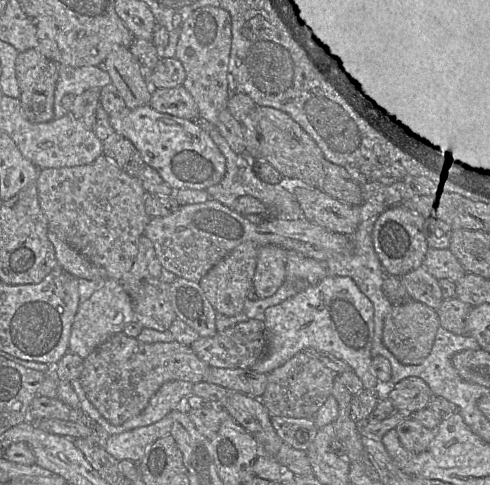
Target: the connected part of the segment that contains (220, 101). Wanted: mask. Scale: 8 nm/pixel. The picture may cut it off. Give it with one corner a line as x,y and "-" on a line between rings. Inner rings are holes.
205,6
193,11
183,23
181,35
176,47
175,58
181,62
185,71
183,87
195,101
199,118
216,126
221,111
227,108
228,102
228,67
231,51
231,17
221,8

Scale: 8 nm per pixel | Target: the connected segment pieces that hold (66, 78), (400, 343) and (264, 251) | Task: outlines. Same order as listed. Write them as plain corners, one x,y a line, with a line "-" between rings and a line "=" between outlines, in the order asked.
58,64
58,80
54,93
54,119
67,114
62,106
66,94
75,96
86,90
100,90
111,83
111,78
103,66
72,67
=
412,300
406,304
394,305
384,320
383,344
402,364
418,365
431,352
439,327
437,310
422,302
=
277,245
259,247
253,288
259,298
272,296
286,280
286,250

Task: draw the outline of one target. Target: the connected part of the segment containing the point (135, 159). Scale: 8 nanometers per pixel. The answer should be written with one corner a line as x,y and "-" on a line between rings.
118,133
103,140
103,155
131,177
140,177
145,167
142,156
133,143

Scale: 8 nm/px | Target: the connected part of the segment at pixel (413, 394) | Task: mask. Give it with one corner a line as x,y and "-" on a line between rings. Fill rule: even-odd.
411,376
388,386
385,395
392,401
395,412
415,413
429,405
433,393
423,379

